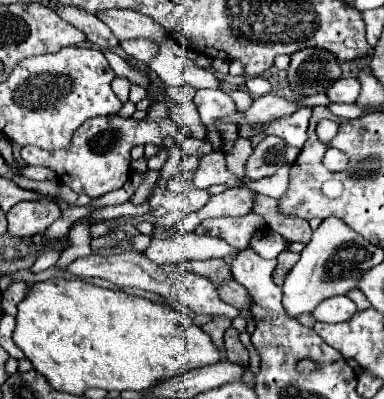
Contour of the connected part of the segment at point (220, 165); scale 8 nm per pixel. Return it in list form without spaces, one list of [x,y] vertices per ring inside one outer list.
[[[212,151],[200,157],[200,167],[196,173],[196,185],[206,189],[210,185],[226,185],[226,187],[240,187],[242,181],[232,175],[226,167],[226,153]]]

